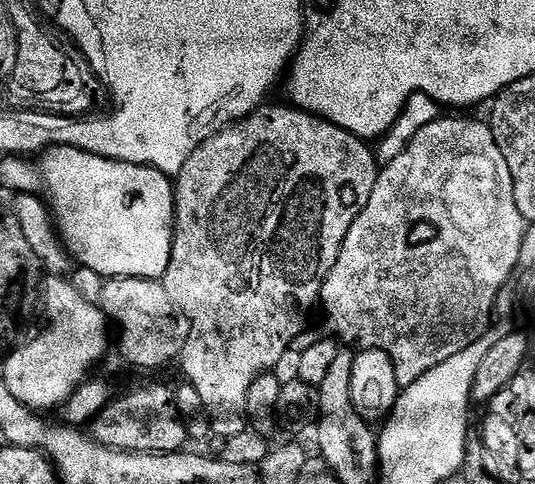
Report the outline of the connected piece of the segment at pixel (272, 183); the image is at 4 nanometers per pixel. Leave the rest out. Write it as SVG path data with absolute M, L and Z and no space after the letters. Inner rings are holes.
M265 104L255 113L243 118L241 122L225 126L213 138L207 138L194 152L194 156L190 156L190 160L186 160L182 172L175 175L176 217L174 219L172 256L162 281L166 292L170 292L177 307L186 315L186 333L184 345L181 346L178 355L178 363L180 362L185 376L188 377L185 379L195 386L198 393L206 400L207 409L214 419L210 426L213 435L230 439L246 429L244 401L248 395L250 384L254 384L254 380L258 380L260 374L275 371L277 369L275 366L283 360L284 353L287 355L291 351L295 338L309 329L308 317L311 316L315 306L317 309L324 281L327 280L329 272L332 271L338 260L340 249L354 220L358 220L362 208L366 208L366 204L370 204L370 192L374 192L374 184L380 175L381 167L378 165L377 155L374 153L373 147L371 150L368 146L371 145L365 139L338 128L324 118L309 114L307 110L301 110L291 104L285 104L285 106Z

